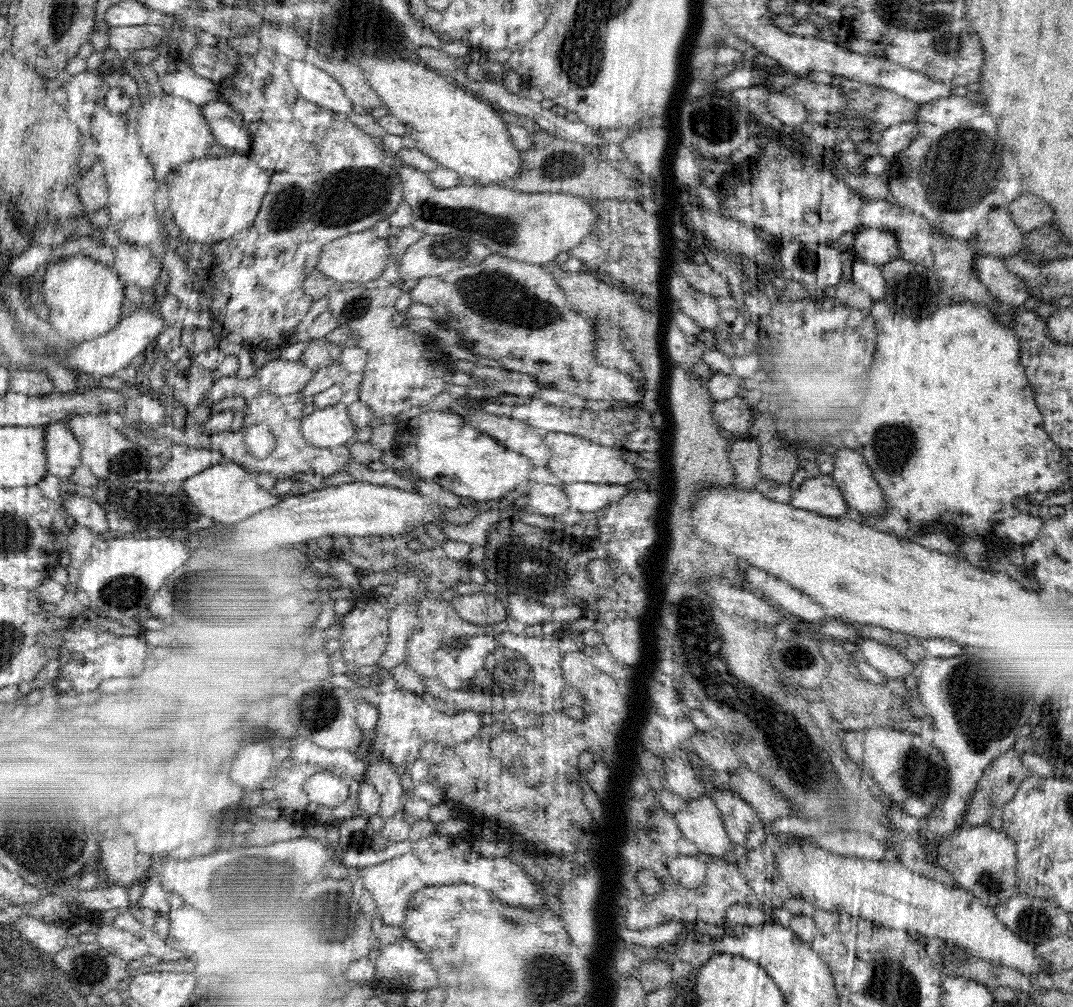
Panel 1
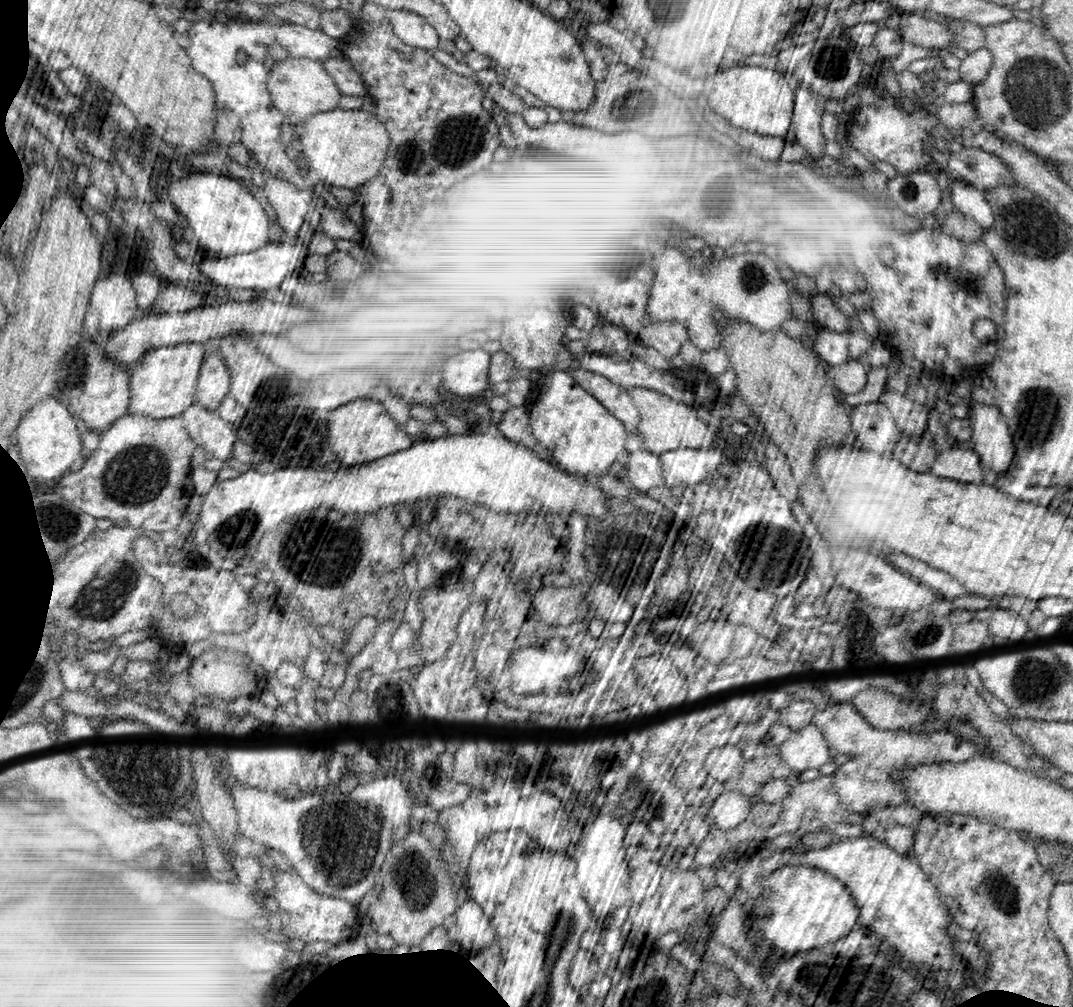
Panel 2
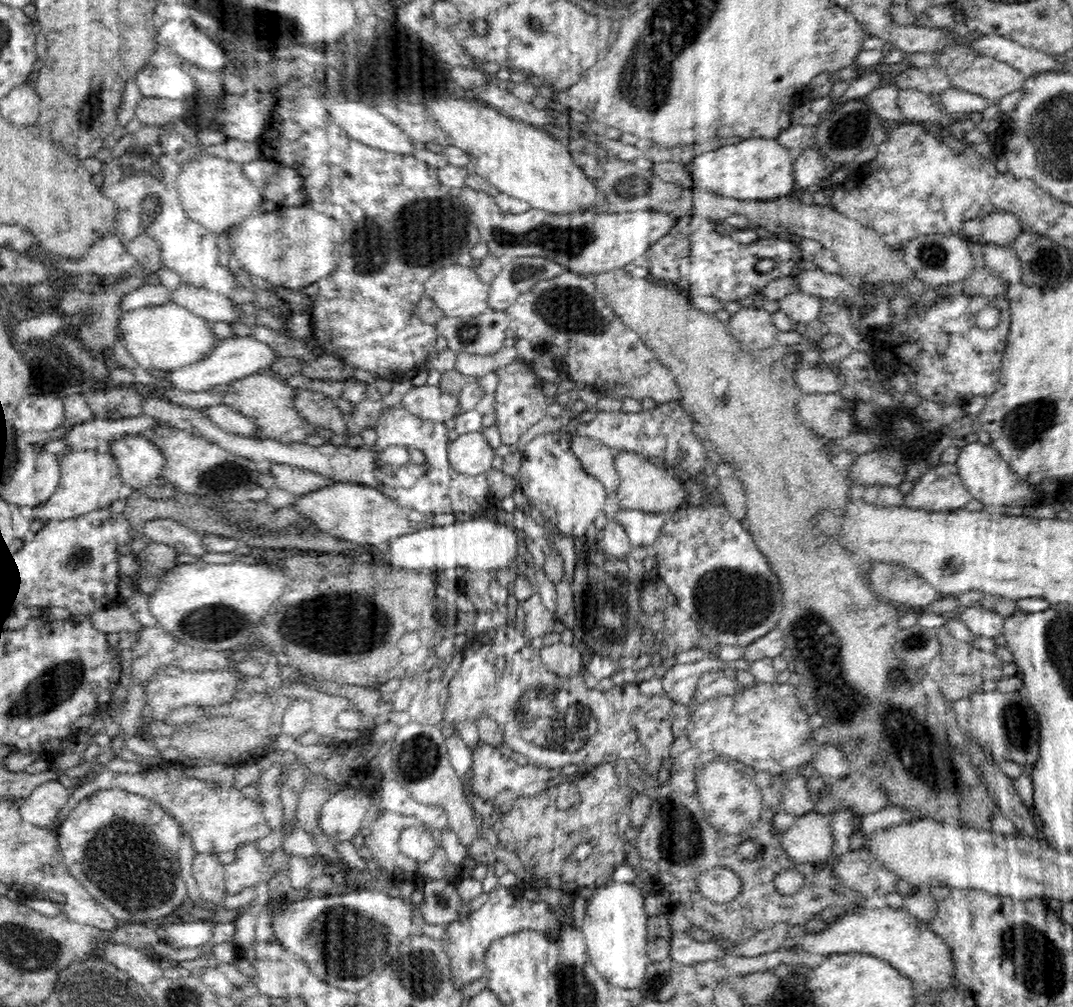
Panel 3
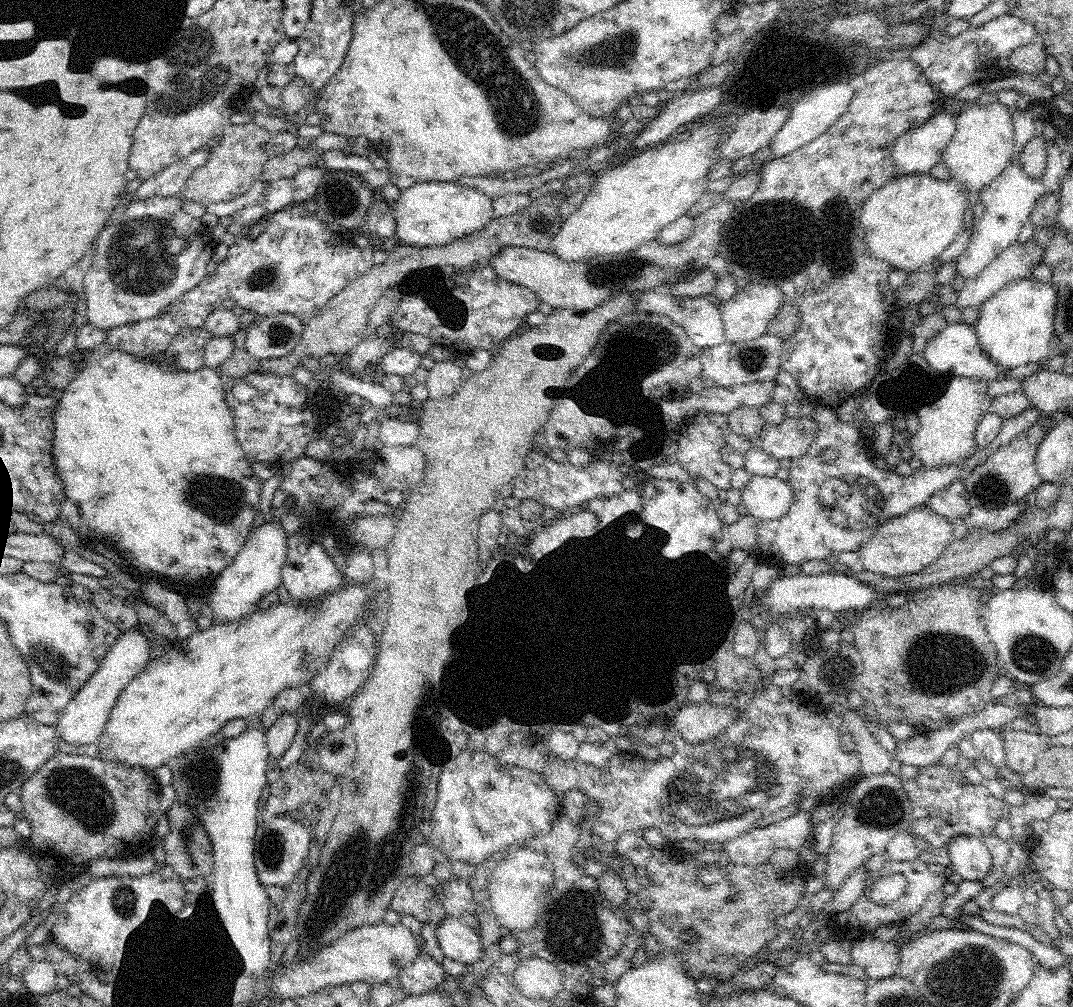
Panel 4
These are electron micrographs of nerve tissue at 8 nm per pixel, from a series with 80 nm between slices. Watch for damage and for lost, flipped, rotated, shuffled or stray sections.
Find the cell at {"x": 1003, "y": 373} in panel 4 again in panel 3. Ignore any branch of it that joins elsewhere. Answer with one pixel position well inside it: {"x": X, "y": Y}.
{"x": 241, "y": 357}

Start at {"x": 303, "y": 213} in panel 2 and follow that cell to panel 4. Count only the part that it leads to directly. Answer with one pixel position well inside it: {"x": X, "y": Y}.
{"x": 1015, "y": 262}

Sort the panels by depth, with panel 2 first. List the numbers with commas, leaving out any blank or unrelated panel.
2, 1, 3, 4

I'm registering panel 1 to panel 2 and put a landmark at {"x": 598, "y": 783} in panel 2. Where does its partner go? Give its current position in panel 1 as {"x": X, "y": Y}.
{"x": 581, "y": 854}

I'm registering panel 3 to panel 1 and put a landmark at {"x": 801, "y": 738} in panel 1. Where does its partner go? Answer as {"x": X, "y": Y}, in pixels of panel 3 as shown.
{"x": 914, "y": 723}

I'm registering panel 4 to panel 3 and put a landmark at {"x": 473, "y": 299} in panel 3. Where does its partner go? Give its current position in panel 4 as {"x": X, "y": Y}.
{"x": 735, "y": 325}

